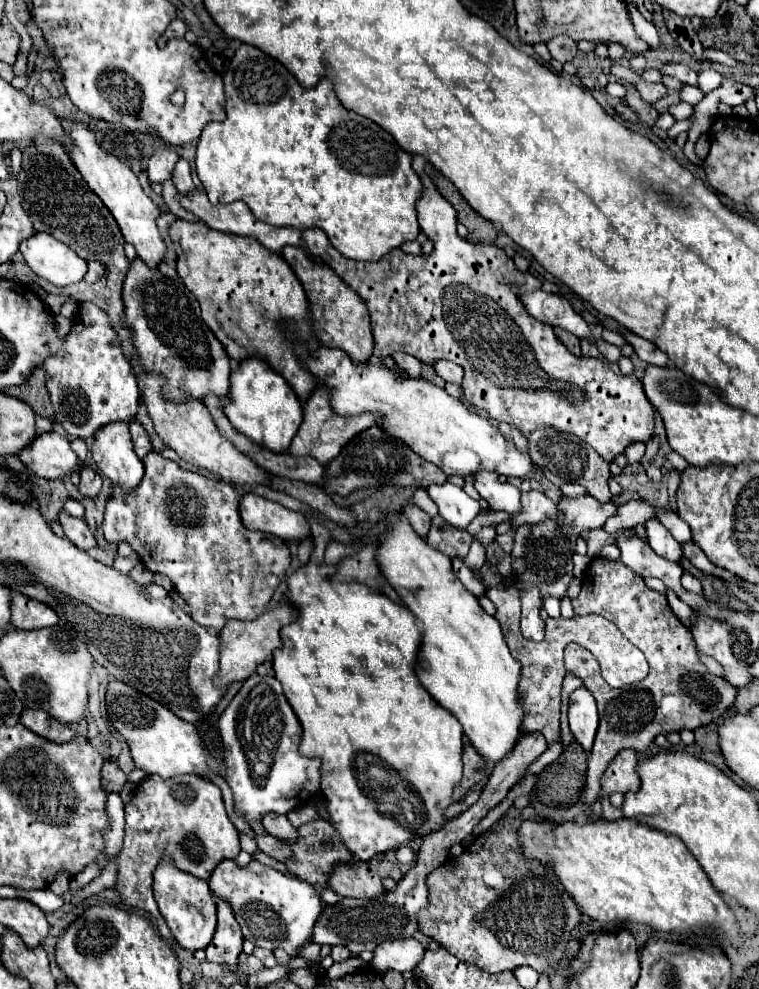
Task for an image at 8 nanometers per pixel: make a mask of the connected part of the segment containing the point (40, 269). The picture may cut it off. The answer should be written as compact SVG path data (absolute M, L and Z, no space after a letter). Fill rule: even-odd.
M35 233L25 239L19 251L23 253L29 269L55 287L79 283L87 273L87 261L47 233Z

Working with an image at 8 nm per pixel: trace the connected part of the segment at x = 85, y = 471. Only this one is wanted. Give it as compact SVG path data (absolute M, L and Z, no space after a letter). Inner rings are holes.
M83 467L81 469L79 491L81 491L83 497L91 497L91 499L101 493L101 477L91 467Z

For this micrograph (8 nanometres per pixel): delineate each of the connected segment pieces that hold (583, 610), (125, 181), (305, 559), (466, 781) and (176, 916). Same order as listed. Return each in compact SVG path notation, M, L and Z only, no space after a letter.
M593 559L583 589L579 597L573 599L573 609L579 615L599 613L615 623L619 631L647 655L649 661L649 675L643 681L613 689L603 681L599 663L591 651L573 643L565 649L565 669L579 677L591 691L601 715L595 745L587 759L587 787L583 793L583 805L589 815L591 805L599 799L601 775L621 749L637 747L639 753L645 753L657 735L669 735L683 729L695 731L701 725L717 721L735 703L737 689L723 677L707 671L707 667L697 659L691 631L673 615L667 605L667 597L645 587L643 577L625 567L621 559Z
M63 119L63 127L69 133L69 137L73 139L73 149L67 151L71 155L71 161L75 163L75 167L79 169L79 173L83 175L91 191L95 191L95 195L105 203L105 207L115 217L125 237L125 243L131 243L135 247L137 257L143 259L147 267L159 267L159 263L165 257L165 241L157 227L157 217L161 215L159 207L145 195L145 191L139 185L137 175L117 157L109 155L107 151L99 147L99 143L95 141L95 135L87 129L85 123L71 123Z
M309 537L309 539L303 539L303 541L299 543L299 549L297 549L297 559L299 559L299 563L301 563L301 565L309 563L311 549L313 549L313 541L311 541L311 537Z
M471 745L465 747L465 751L463 751L463 765L465 765L463 781L455 789L455 801L461 801L467 795L467 791L485 777L485 773L483 773L485 771L485 761Z
M161 861L153 873L153 893L159 905L163 919L167 921L173 939L189 951L205 949L207 943L213 939L217 917L215 917L215 901L207 881L201 881L189 873L179 871L169 861Z

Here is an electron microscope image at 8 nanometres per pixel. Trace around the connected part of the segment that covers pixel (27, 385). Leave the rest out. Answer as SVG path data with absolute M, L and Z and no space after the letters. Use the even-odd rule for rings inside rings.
M37 367L29 381L25 381L23 385L17 385L17 387L9 387L5 389L5 393L25 401L31 405L31 409L41 415L41 417L47 417L47 419L53 419L55 417L55 411L53 411L53 405L51 405L51 399L49 399L49 391L45 387L45 369L43 367Z

